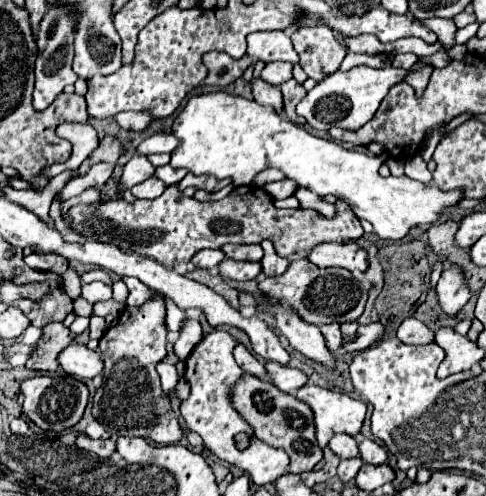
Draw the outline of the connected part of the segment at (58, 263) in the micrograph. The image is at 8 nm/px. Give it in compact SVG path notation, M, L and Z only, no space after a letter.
M32 252L32 254L28 254L26 258L24 258L24 262L30 266L30 268L34 268L34 270L40 270L40 272L54 272L54 274L58 274L58 276L62 276L64 272L66 272L66 268L68 268L68 260L64 258L64 256L60 256L60 254L36 254L36 252Z

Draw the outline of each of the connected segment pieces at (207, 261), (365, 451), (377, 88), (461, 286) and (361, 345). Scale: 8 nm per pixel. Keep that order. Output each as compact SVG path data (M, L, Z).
M202 250L198 252L192 262L198 266L198 268L214 268L218 266L222 260L226 258L226 254L222 250Z
M364 438L360 444L358 444L358 450L360 450L360 458L366 462L366 464L374 464L374 466L380 466L380 464L386 464L388 460L388 454L382 446L378 446L376 442Z
M356 66L346 72L338 70L338 72L330 74L328 78L324 78L322 82L318 82L306 94L306 98L302 98L302 102L298 104L298 114L304 116L308 120L308 124L316 130L328 130L328 126L358 130L374 118L374 114L376 114L380 102L384 100L384 96L388 94L388 90L394 84L402 82L406 74L408 74L408 70L394 68L394 66L386 66L380 70L370 68L370 66Z
M452 264L448 266L436 286L438 292L438 300L440 300L440 308L448 314L454 316L468 300L470 300L470 286L466 282L466 274L460 266Z
M372 322L372 324L366 324L366 326L360 326L358 332L356 332L356 338L350 340L350 342L342 342L342 348L346 352L360 352L360 350L366 350L370 348L372 344L376 344L380 338L382 338L382 332L384 332L384 326L380 322Z

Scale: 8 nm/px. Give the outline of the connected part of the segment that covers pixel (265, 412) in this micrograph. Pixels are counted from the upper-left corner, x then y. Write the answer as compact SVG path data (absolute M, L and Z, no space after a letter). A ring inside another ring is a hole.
M244 374L234 390L236 410L250 422L254 436L270 446L284 448L290 456L290 474L302 474L312 470L322 460L322 450L314 436L314 414L308 404L300 402L296 396L288 396L278 390L270 380L260 380L256 376Z

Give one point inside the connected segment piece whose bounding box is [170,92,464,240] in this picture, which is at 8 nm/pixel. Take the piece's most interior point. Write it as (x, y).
(228, 136)

